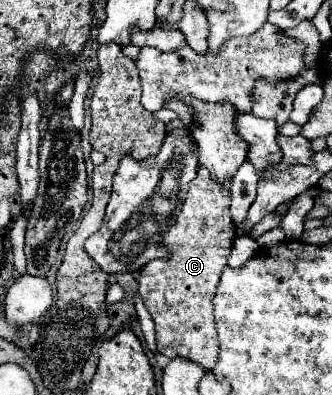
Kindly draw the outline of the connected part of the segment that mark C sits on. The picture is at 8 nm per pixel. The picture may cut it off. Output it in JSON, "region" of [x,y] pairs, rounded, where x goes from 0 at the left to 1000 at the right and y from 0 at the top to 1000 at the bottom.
{"region":[[[596,418],[596,443],[572,463],[566,494],[554,504],[554,519],[536,539],[530,570],[494,595],[494,620],[506,620],[518,651],[506,661],[452,661],[422,686],[422,752],[434,757],[440,782],[452,787],[464,818],[470,818],[470,878],[476,894],[530,909],[554,904],[566,914],[602,919],[620,939],[639,939],[657,914],[657,868],[651,868],[651,828],[645,828],[645,797],[639,797],[639,747],[651,742],[651,716],[663,711],[669,681],[687,671],[687,646],[699,630],[711,570],[693,549],[693,453],[681,463],[657,468],[633,453],[633,438],[620,423]]]}

